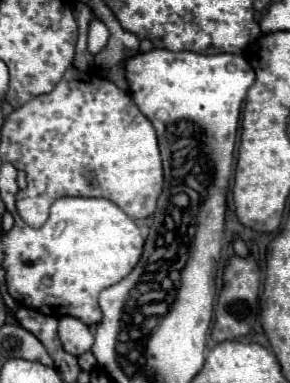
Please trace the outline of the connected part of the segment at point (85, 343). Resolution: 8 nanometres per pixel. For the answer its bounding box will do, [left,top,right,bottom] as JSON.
[59,317,93,357]

